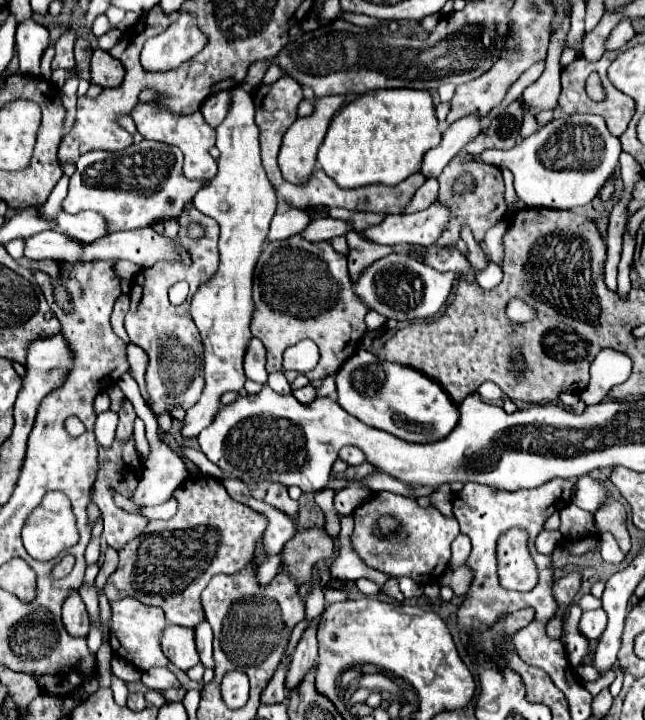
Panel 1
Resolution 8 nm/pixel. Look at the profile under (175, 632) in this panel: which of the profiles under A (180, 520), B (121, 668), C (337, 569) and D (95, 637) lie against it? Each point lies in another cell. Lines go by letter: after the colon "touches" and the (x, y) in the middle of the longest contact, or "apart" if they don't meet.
A: touches (181, 625)
B: apart
C: apart
D: apart

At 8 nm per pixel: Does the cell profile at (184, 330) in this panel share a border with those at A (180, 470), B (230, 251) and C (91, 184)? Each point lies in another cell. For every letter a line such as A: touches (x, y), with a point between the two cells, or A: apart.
A: touches (152, 411)
B: touches (207, 282)
C: touches (183, 210)

